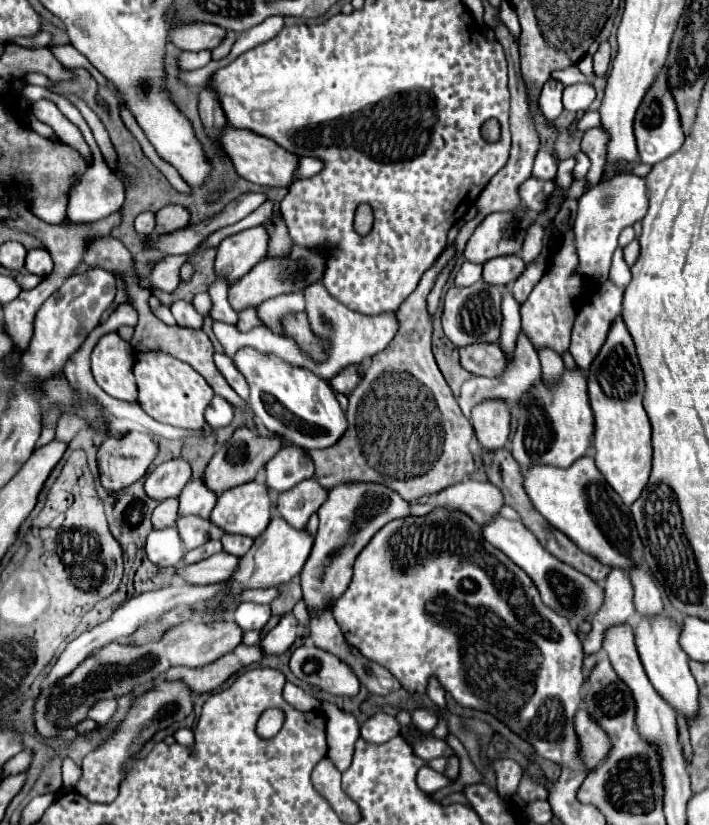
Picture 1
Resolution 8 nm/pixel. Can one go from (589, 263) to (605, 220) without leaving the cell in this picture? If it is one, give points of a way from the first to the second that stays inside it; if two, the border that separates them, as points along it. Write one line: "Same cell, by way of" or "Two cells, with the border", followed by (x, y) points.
Same cell, by way of (600, 242)

